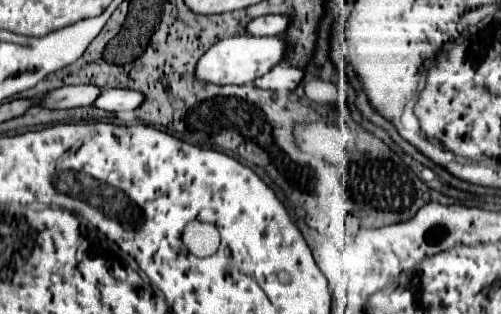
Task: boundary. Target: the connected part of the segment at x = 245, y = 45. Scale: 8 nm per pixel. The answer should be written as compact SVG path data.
M234 36L234 38L224 38L216 42L202 58L200 64L196 66L196 76L204 82L212 84L250 84L256 78L264 76L270 72L274 66L284 62L288 50L288 42L282 36Z

